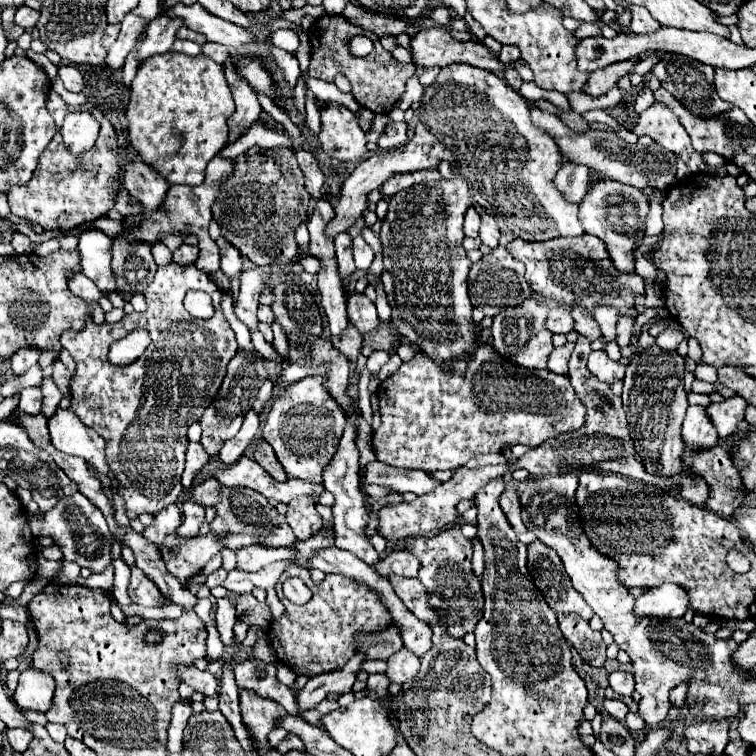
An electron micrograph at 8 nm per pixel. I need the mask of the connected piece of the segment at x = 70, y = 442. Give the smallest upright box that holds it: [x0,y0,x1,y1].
[48,408,124,512]

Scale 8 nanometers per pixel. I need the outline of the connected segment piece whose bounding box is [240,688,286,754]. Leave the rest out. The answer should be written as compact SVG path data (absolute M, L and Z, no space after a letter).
M246 688L240 690L240 710L242 710L242 720L250 728L260 754L264 754L266 748L270 746L268 732L274 728L274 720L278 716L284 716L286 710L278 702Z

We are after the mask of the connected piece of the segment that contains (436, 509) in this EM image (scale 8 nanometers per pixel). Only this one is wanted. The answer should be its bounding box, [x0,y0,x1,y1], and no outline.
[378,464,510,540]

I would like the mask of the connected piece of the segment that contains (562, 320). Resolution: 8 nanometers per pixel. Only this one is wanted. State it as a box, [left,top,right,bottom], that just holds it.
[546,304,574,334]

